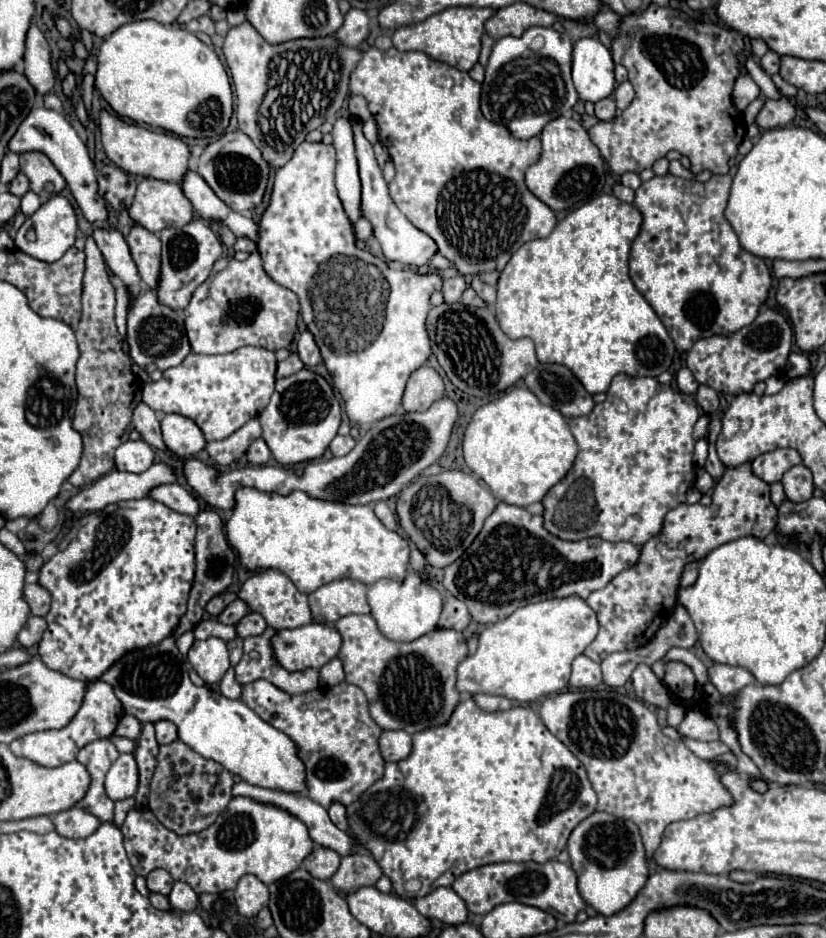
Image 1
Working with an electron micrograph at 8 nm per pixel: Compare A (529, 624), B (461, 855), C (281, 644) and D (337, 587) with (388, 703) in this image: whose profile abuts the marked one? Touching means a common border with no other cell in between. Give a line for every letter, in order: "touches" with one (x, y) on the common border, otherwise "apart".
A: touches (456, 677)
B: touches (439, 725)
C: touches (340, 636)
D: touches (349, 614)

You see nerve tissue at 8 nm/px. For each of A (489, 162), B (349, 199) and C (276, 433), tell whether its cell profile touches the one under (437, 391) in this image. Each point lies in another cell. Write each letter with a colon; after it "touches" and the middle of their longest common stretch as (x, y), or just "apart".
A: apart
B: apart
C: apart

